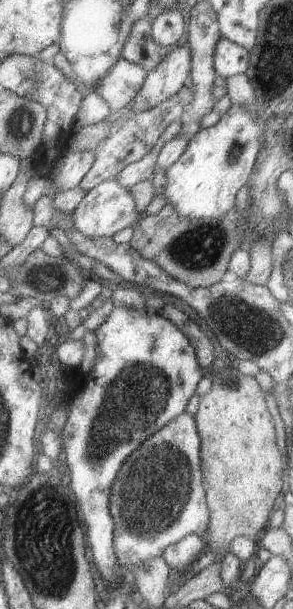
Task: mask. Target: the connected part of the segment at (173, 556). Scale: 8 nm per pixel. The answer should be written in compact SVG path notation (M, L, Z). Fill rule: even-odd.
M188 535L182 542L169 546L164 556L173 569L184 575L191 571L193 563L201 559L208 548L209 543L200 535Z

